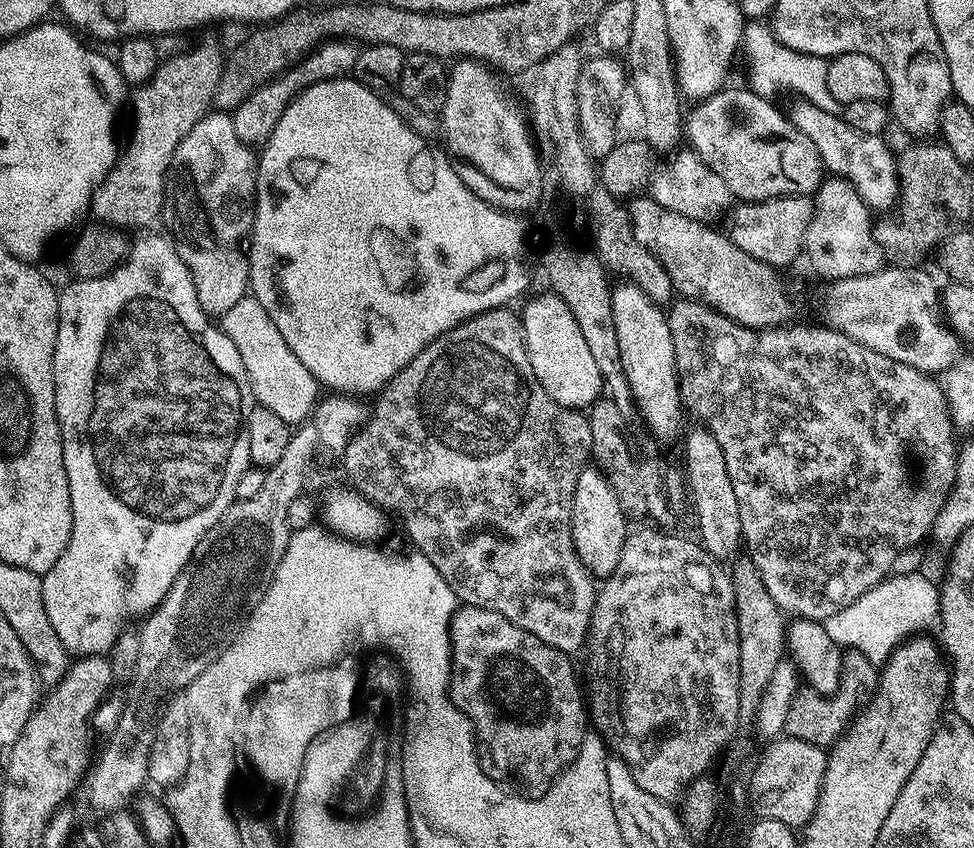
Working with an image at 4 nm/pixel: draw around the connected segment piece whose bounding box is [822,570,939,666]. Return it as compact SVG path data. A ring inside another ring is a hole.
M918 570L892 574L871 588L857 602L838 610L824 620L830 640L844 650L856 650L875 666L883 665L890 655L918 631L932 625L939 617L939 587L926 580Z

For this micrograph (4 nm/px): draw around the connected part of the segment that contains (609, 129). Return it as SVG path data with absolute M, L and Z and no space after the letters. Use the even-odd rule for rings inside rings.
M612 54L589 55L584 61L582 70L578 74L578 122L580 132L584 135L584 145L587 146L589 153L593 157L599 158L610 154L610 150L618 143L616 136L616 115L620 112L620 103L624 100L624 92L629 91L630 81L628 69L623 59L617 58Z

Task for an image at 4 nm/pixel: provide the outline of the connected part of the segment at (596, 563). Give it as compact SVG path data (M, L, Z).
M596 466L584 468L582 474L578 474L578 486L574 486L572 537L578 558L593 577L607 578L618 566L622 546L630 531L628 524L630 520L618 502L618 494L614 494L610 482L600 473L600 469Z

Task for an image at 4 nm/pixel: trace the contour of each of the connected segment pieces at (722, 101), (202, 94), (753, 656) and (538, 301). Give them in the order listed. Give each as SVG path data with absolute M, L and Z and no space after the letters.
M725 87L687 113L686 140L692 143L691 151L697 152L702 162L730 186L737 201L812 196L826 176L814 142L780 113L771 99L743 88Z
M196 44L193 48L188 48L185 52L180 52L177 56L172 56L169 60L161 59L157 63L152 76L136 93L131 93L130 104L132 100L132 133L128 136L128 145L119 149L116 157L116 164L112 169L104 176L104 180L101 181L96 187L96 192L92 195L92 201L90 203L90 216L93 216L93 221L99 222L101 225L107 226L113 230L125 230L124 228L144 228L147 224L152 224L161 219L164 210L164 180L168 177L168 167L170 162L174 158L174 150L178 150L178 142L182 142L182 138L186 138L186 134L190 134L190 130L194 130L194 126L202 119L203 116L207 116L210 107L212 105L212 98L214 96L214 90L218 86L218 82L222 78L222 70L224 69L224 61L226 59L225 53L220 53L220 48L216 44Z
M743 558L735 561L736 570L731 571L734 598L736 599L736 617L738 618L738 638L740 639L740 710L744 714L752 714L760 707L766 686L770 686L770 678L780 660L786 656L786 617L768 591L762 586L751 559Z
M555 294L536 296L524 312L519 313L520 327L524 329L524 350L534 370L534 378L564 408L577 410L587 409L601 399L604 379L598 374L598 366L586 347L582 330L578 330L578 322L574 322L574 314L570 314L570 306L562 302Z

